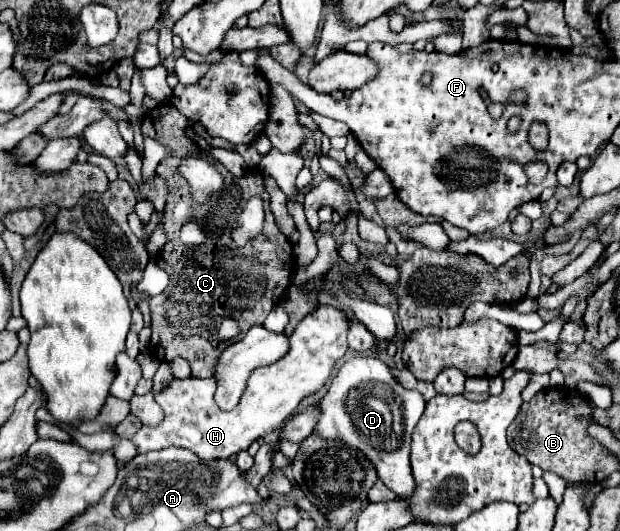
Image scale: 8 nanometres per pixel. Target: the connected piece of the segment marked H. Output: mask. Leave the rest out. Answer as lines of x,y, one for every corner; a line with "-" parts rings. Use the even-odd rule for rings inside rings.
318,306
296,326
294,334
288,338
288,352
278,362
258,368
252,374
240,404
230,412
224,412
216,406
216,382
212,378
190,376
184,380
174,380
154,398
166,414
164,422
160,426
142,426
142,430
138,430
138,434
132,438
132,442
138,446
138,454
180,446
194,450
204,462
208,462
214,458
230,458
240,450
248,450
254,440
278,430
286,420
290,420
302,398
318,392
324,386
334,364
348,350
350,326
352,322
346,312
334,306

